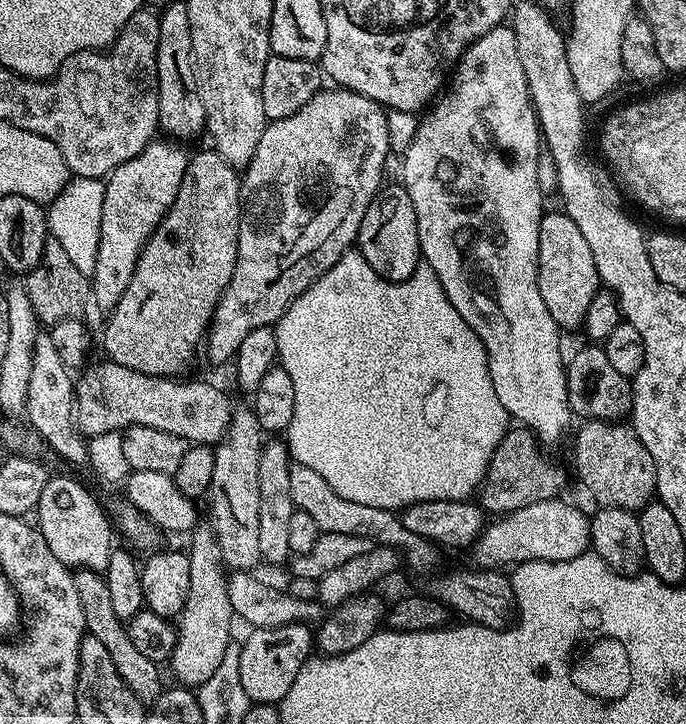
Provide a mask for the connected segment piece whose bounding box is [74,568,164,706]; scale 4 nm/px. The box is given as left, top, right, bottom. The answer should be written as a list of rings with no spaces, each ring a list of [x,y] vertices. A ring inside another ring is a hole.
[[[85,568],[79,569],[74,575],[74,586],[77,587],[78,598],[81,599],[82,612],[86,619],[85,631],[101,642],[109,651],[114,666],[118,669],[119,677],[130,687],[134,694],[144,705],[150,706],[156,701],[164,689],[164,682],[160,678],[160,666],[150,661],[150,658],[143,657],[131,642],[125,623],[118,618],[111,603],[110,589],[108,589],[103,575],[98,572],[91,572]]]

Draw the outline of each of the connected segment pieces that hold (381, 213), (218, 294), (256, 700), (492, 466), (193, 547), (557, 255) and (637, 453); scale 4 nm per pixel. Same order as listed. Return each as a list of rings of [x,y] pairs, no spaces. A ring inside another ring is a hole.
[[[396,183],[389,188],[388,185],[381,187],[362,218],[356,244],[362,258],[370,262],[370,266],[383,280],[405,280],[414,274],[414,270],[422,263],[418,218],[414,214],[414,202],[410,202],[410,194],[403,186]]]
[[[214,150],[200,152],[191,157],[188,162],[188,169],[184,172],[182,186],[178,186],[178,198],[174,198],[174,206],[162,218],[162,222],[154,230],[152,237],[146,242],[142,254],[138,258],[138,266],[134,270],[134,278],[130,278],[130,286],[126,286],[126,294],[118,298],[118,306],[114,306],[107,313],[108,325],[104,328],[104,348],[108,351],[107,359],[113,364],[121,364],[130,370],[138,370],[147,376],[167,376],[176,378],[180,372],[192,360],[192,355],[196,352],[196,347],[205,343],[208,335],[208,324],[212,321],[214,310],[226,290],[226,286],[232,280],[234,274],[234,262],[238,254],[238,226],[240,225],[240,181],[237,169],[228,164]]]
[[[287,624],[277,628],[258,628],[247,633],[249,636],[240,644],[238,658],[238,674],[242,678],[242,690],[246,690],[252,704],[279,705],[286,690],[294,686],[294,678],[298,678],[298,670],[308,661],[314,652],[314,632],[307,624]]]
[[[516,426],[505,432],[490,458],[478,489],[478,503],[485,513],[507,514],[522,510],[522,506],[534,506],[534,502],[557,499],[563,493],[560,491],[568,480],[567,474],[562,469],[547,464],[540,457],[539,450],[541,451],[537,441],[527,428]]]
[[[200,522],[192,529],[190,539],[192,541],[186,545],[190,558],[190,591],[186,593],[186,606],[178,617],[176,645],[172,651],[170,667],[176,675],[177,685],[196,690],[206,682],[206,678],[213,676],[226,654],[233,639],[234,613],[230,606],[226,568],[216,533],[207,523]]]
[[[563,210],[545,211],[540,220],[538,234],[538,290],[550,318],[561,330],[579,329],[584,322],[584,315],[594,302],[594,294],[601,291],[598,266],[594,266],[594,254],[590,254],[590,245],[582,238],[582,230]]]
[[[585,419],[576,432],[576,472],[600,506],[639,510],[656,496],[656,467],[631,423]]]

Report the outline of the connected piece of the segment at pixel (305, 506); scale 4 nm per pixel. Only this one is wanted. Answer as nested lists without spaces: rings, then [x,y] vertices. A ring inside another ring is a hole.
[[[293,463],[290,467],[290,498],[299,511],[310,514],[310,518],[318,522],[321,533],[354,534],[355,537],[366,538],[374,544],[395,548],[402,551],[403,561],[414,568],[430,565],[436,558],[436,552],[438,553],[431,541],[419,538],[407,530],[393,509],[365,506],[350,502],[350,498],[342,498],[342,494],[334,494],[334,490],[326,486],[326,481],[318,478],[318,474],[314,474],[314,470],[310,470],[310,466],[305,464]]]

